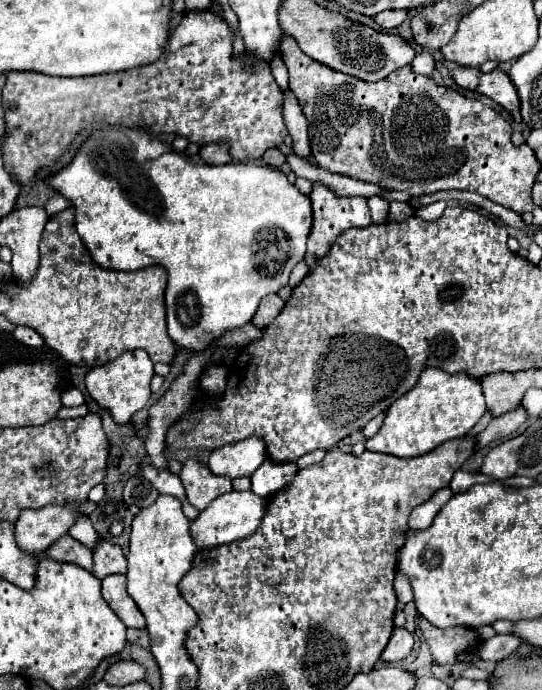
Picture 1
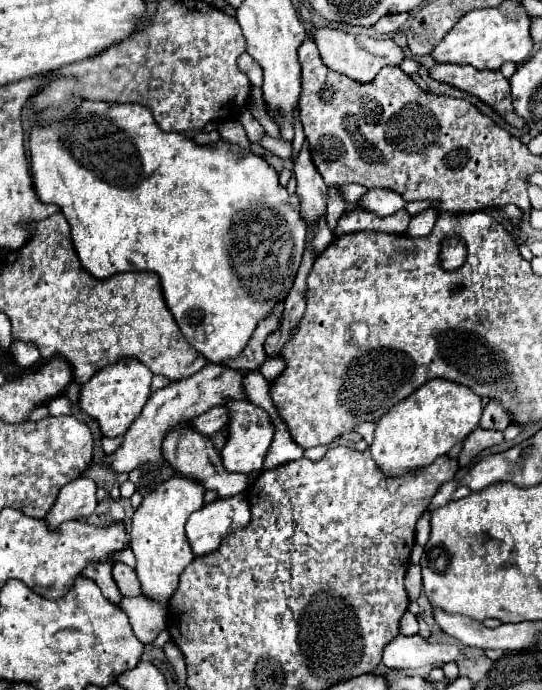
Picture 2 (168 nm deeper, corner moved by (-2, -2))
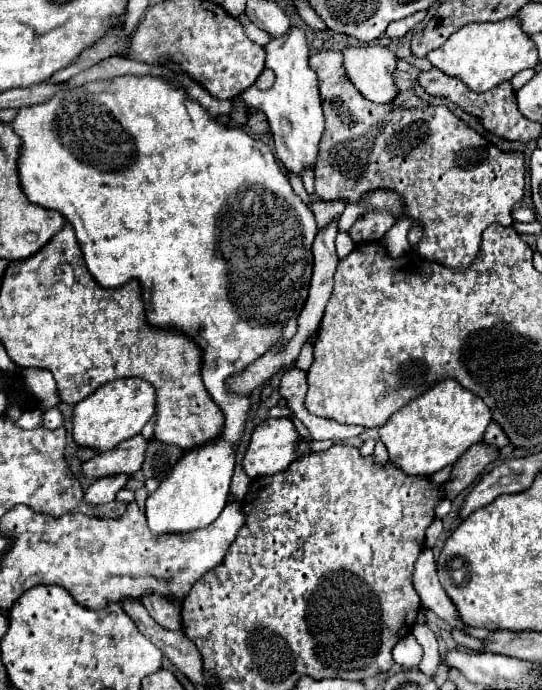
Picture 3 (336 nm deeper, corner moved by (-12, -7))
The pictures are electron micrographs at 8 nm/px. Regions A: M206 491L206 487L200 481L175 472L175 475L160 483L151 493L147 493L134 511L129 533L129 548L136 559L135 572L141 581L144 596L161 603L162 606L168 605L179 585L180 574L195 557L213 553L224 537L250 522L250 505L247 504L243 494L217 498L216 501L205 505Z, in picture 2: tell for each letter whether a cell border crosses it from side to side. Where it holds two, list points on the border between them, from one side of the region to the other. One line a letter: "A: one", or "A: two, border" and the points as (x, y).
A: two, border (204, 505), (200, 506), (187, 519), (184, 526), (185, 539), (195, 556)

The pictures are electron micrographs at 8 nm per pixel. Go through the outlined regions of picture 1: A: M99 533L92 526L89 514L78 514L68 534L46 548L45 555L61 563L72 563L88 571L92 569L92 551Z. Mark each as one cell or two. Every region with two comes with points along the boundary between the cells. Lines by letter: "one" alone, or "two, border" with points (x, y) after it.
A: two, border (68, 534), (82, 542), (90, 550)

